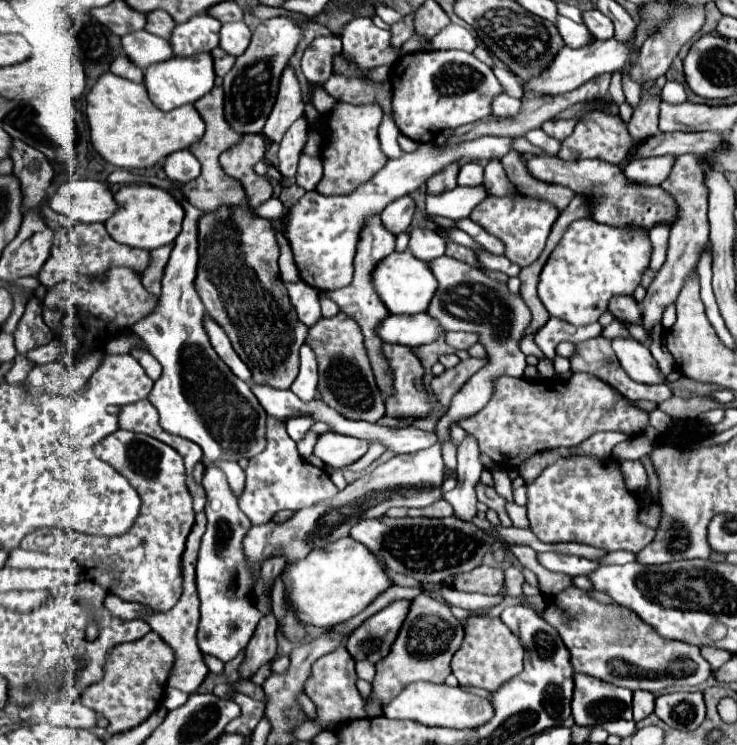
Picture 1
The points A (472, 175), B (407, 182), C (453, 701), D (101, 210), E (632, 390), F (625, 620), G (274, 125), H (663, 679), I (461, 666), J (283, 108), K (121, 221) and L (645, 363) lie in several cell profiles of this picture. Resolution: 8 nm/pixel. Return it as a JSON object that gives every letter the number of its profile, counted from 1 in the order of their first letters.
{"A":1,"B":2,"C":3,"D":4,"E":5,"F":6,"G":7,"H":6,"I":8,"J":7,"K":9,"L":10}

